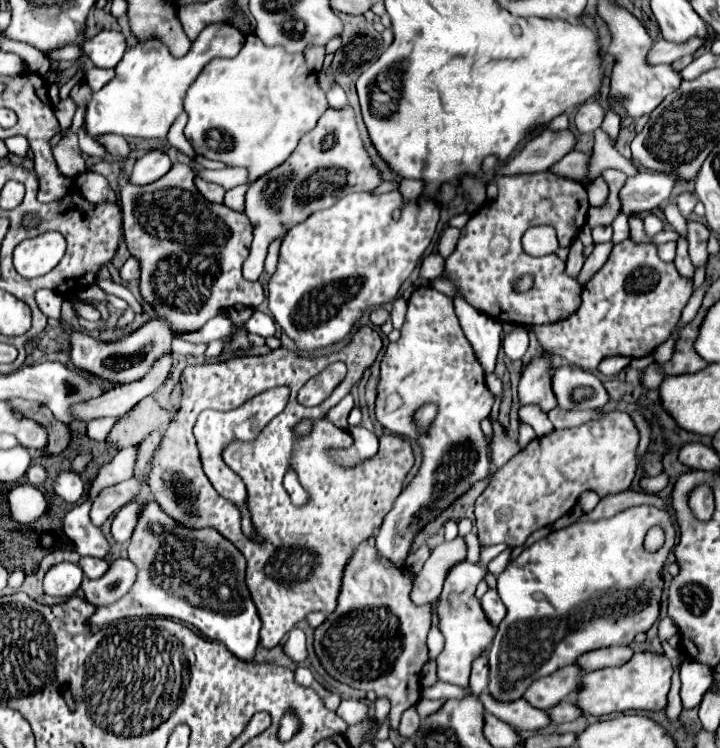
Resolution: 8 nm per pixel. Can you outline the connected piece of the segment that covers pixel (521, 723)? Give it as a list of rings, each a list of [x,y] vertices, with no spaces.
[[[488,693],[480,695],[480,701],[484,703],[486,711],[496,715],[502,721],[508,721],[518,731],[536,731],[548,727],[552,721],[548,717],[548,711],[540,711],[532,705],[528,705],[524,699],[512,701],[512,703],[498,703]]]

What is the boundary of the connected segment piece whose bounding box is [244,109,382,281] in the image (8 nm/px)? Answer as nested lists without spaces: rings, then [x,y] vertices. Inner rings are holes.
[[[328,109],[318,119],[318,125],[300,139],[294,153],[282,165],[248,185],[244,213],[254,227],[254,243],[250,249],[250,257],[244,263],[244,277],[248,281],[256,281],[262,275],[270,243],[288,233],[292,225],[306,221],[306,217],[310,217],[314,211],[332,207],[348,193],[372,191],[380,183],[382,173],[364,147],[354,111]],[[312,175],[314,183],[308,183]]]

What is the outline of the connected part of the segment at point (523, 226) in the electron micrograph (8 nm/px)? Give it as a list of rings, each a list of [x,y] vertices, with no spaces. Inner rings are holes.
[[[550,171],[500,177],[496,181],[496,199],[482,205],[462,229],[460,241],[454,253],[446,259],[446,269],[454,285],[458,285],[464,297],[486,311],[490,317],[502,317],[514,325],[548,325],[570,317],[580,307],[582,287],[568,277],[564,261],[556,253],[546,257],[530,257],[524,253],[520,239],[526,229],[534,225],[550,225],[558,233],[560,247],[568,247],[572,237],[586,223],[588,193],[586,187],[572,179],[562,179]],[[522,275],[534,275],[534,287],[528,293],[516,293],[512,283]]]

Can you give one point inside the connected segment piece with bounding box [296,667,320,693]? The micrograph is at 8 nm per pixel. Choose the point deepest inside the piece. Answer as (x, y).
(304, 676)

